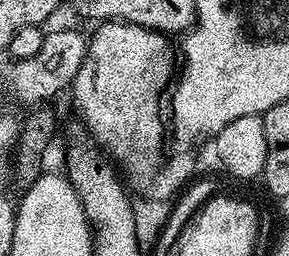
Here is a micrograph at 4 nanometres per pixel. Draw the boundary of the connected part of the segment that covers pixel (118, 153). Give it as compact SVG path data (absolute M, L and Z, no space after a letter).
M105 21L93 29L96 30L88 37L86 59L82 67L78 67L78 75L74 75L70 86L72 105L80 116L79 124L117 162L125 161L132 169L144 169L151 163L152 157L159 155L160 144L164 141L164 129L166 133L165 118L164 121L160 118L160 96L163 95L164 88L166 93L174 77L174 45L168 42L171 40L165 34L141 25L131 25L129 21Z

